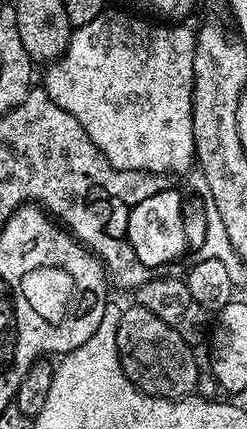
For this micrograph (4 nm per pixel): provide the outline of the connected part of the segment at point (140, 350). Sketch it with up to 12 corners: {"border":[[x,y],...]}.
{"border":[[152,311],[118,315],[122,373],[150,397],[198,385],[195,350]]}

